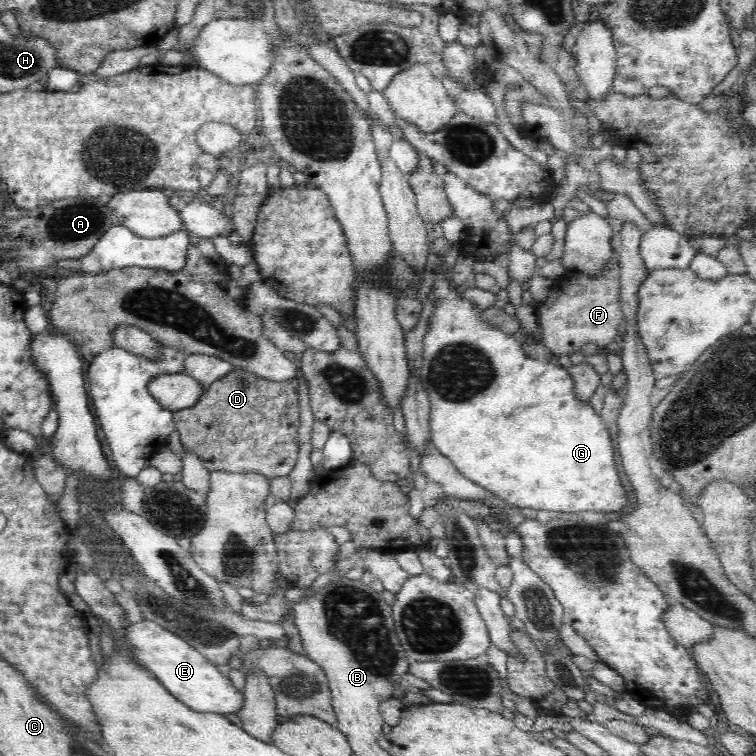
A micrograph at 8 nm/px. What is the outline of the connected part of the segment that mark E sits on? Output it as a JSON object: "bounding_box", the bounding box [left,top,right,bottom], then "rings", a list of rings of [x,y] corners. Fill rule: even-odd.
{"bounding_box":[127,620,244,714],"rings":[[[142,620],[140,623],[131,624],[127,636],[137,648],[135,656],[139,664],[150,669],[172,696],[192,710],[230,714],[243,708],[244,694],[233,686],[230,678],[220,674],[216,669],[217,664],[208,660],[202,652],[196,651],[196,648],[175,632],[160,627],[158,623]]]}

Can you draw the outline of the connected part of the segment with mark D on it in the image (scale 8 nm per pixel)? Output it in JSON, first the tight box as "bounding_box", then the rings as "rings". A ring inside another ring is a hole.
{"bounding_box":[173,368,300,479],"rings":[[[234,368],[226,376],[210,384],[204,396],[193,407],[173,411],[175,429],[185,450],[195,454],[208,471],[260,471],[268,479],[292,475],[298,460],[300,417],[298,410],[298,380],[276,382]]]}

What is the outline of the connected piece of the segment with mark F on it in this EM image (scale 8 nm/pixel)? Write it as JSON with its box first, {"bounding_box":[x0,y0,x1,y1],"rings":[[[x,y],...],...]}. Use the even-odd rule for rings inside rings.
{"bounding_box":[537,259,624,356],"rings":[[[615,259],[607,260],[601,273],[598,276],[579,273],[562,282],[558,280],[560,290],[551,290],[544,302],[537,304],[537,328],[542,334],[537,344],[539,349],[551,356],[572,356],[574,352],[580,352],[584,344],[606,346],[616,340],[618,330],[624,322],[619,295],[619,264]]]}

